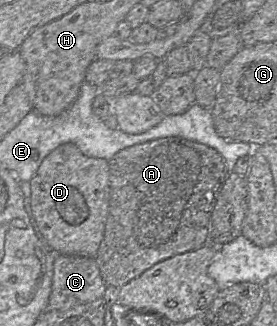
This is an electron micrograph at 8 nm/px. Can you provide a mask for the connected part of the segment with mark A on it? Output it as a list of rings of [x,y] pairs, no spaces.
[[[181,137],[127,147],[109,161],[109,215],[95,261],[107,286],[122,287],[154,265],[209,243],[210,218],[229,175],[218,151]]]

